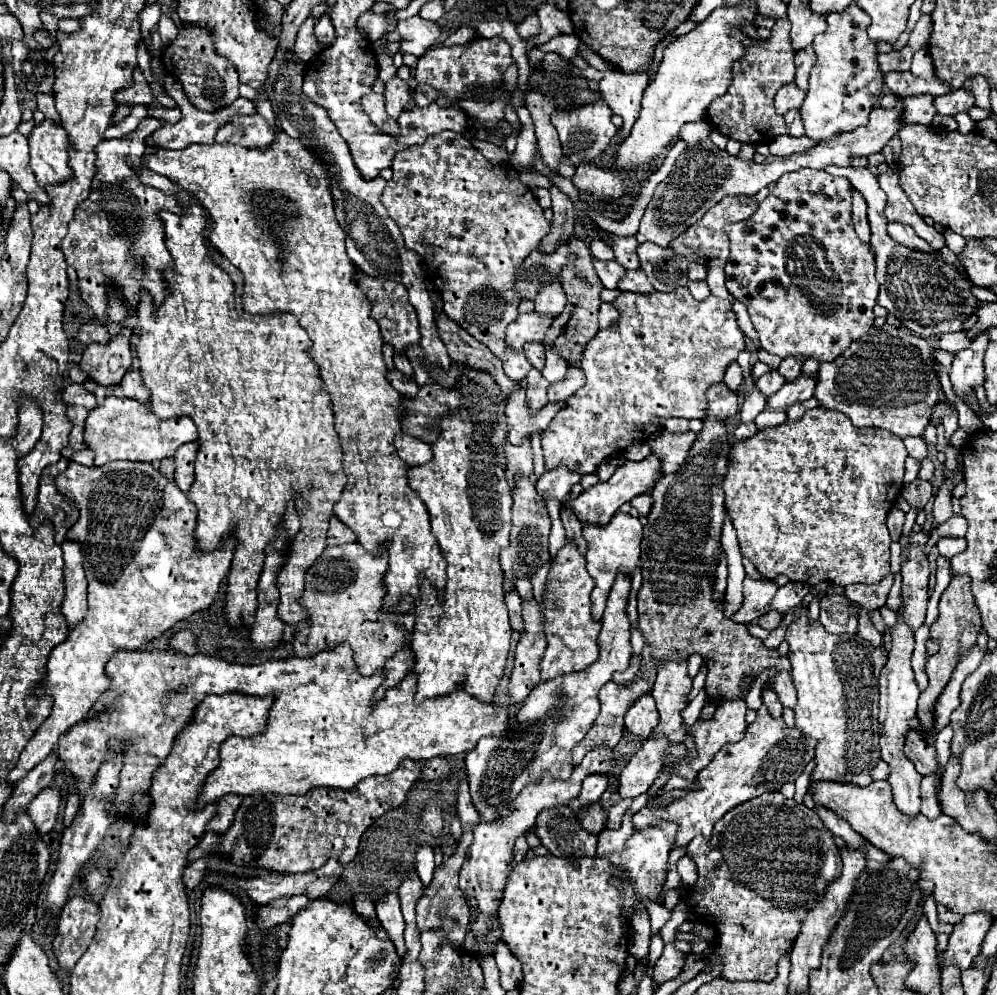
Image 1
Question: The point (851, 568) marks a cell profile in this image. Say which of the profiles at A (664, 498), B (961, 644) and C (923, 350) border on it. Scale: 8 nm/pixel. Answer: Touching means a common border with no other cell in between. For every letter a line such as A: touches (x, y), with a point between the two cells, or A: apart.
A: touches (724, 480)
B: apart
C: touches (860, 427)

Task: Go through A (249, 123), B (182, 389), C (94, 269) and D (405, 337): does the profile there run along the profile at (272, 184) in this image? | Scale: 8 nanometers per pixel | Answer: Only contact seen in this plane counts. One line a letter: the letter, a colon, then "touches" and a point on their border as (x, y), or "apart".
A: touches (249, 147)
B: touches (321, 382)
C: touches (141, 158)
D: touches (370, 305)

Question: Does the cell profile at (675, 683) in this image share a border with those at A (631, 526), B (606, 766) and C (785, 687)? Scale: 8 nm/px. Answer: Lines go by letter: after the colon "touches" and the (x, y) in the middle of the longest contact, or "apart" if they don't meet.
A: apart
B: apart
C: apart

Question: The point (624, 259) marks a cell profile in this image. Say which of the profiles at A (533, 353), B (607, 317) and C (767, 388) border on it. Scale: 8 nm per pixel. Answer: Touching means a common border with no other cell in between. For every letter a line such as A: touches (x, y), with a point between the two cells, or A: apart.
A: apart
B: apart
C: apart

